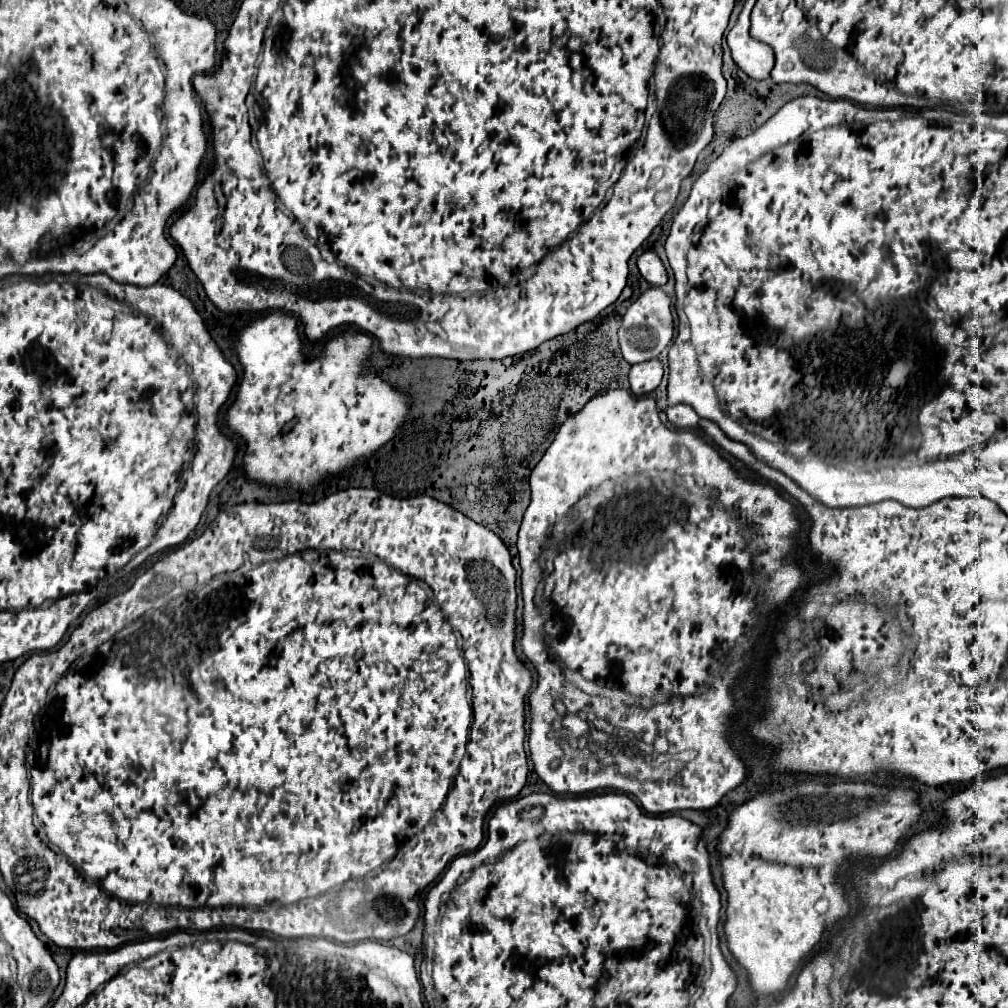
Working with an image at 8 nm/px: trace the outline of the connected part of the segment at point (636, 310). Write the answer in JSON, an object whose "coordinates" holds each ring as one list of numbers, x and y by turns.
{"coordinates":[[649,288,643,292,625,312,619,328,619,350,629,364,645,362,657,358,659,352,673,338,673,316,671,316,671,298,661,288]]}

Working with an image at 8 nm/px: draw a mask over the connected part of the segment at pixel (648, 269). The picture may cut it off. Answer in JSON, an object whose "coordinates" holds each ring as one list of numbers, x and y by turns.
{"coordinates":[[647,250,639,256,637,260,637,268,641,272,641,276,651,284,651,286,663,286,667,282,667,270,661,262,661,258,653,252]]}

